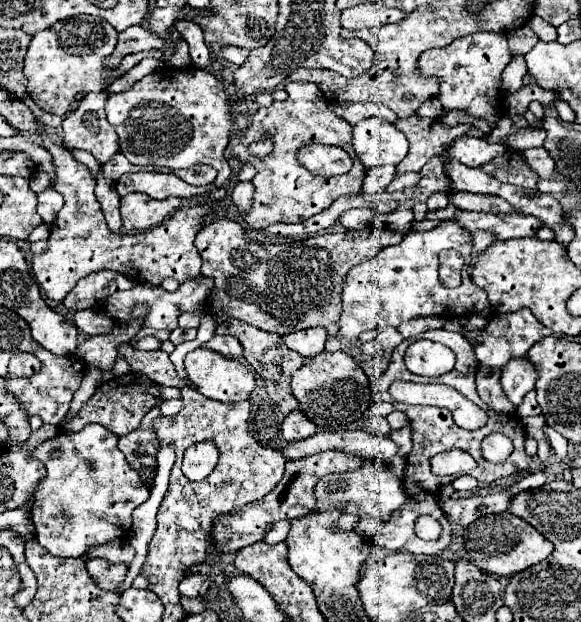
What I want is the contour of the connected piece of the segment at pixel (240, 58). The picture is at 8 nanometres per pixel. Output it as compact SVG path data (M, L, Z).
M226 45L224 49L222 49L222 57L224 59L228 59L230 63L234 63L234 65L244 65L244 61L248 59L248 55L250 55L250 51L248 49L240 49L240 47L230 47L230 45Z

